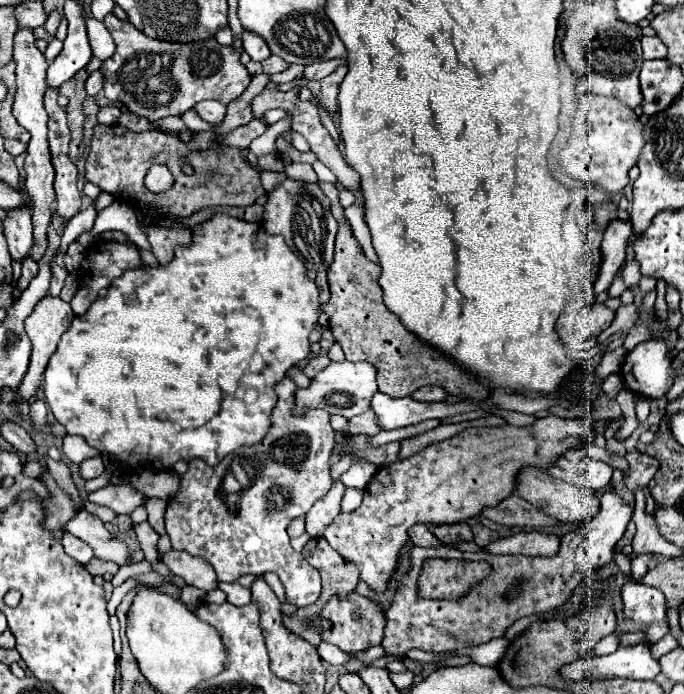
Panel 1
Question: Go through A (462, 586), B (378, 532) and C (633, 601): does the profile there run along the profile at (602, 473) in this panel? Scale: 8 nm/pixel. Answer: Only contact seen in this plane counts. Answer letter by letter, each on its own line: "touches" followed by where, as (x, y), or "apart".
A: apart
B: touches (557, 460)
C: apart

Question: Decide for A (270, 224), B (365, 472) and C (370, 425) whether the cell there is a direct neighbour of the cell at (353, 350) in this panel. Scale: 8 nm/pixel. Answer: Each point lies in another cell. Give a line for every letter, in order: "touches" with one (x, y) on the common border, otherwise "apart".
A: touches (335, 221)
B: apart
C: apart

